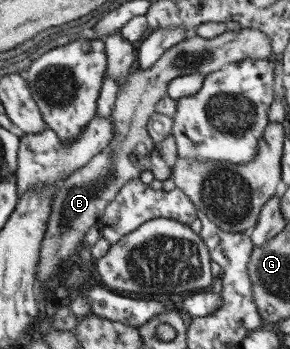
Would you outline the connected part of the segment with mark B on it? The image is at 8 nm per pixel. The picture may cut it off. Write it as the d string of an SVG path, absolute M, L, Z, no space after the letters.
M257 29L226 30L213 39L202 39L190 35L185 41L169 47L147 70L131 72L127 83L118 90L110 116L113 136L106 148L85 162L57 185L57 191L50 205L45 231L40 241L36 267L35 293L44 294L43 282L51 275L63 270L69 256L78 250L85 232L96 223L105 206L115 197L118 189L129 180L138 179L142 171L150 171L151 153L157 149L146 130L146 123L155 112L155 103L167 93L167 85L175 78L191 74L203 74L222 69L223 65L243 59L273 58L269 39Z

